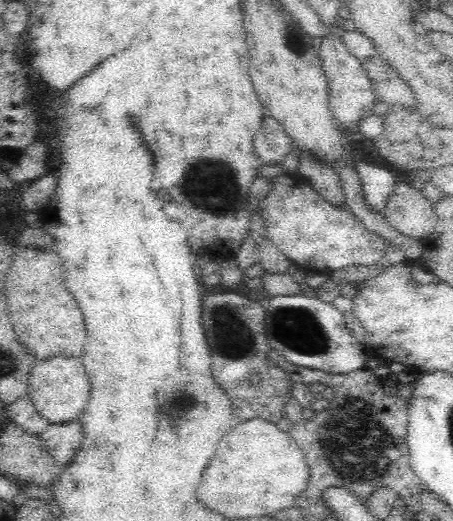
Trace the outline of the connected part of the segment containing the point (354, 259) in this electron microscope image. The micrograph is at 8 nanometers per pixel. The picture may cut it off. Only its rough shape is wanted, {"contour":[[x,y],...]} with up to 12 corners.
{"contour":[[298,172],[260,201],[266,238],[307,275],[373,266],[387,242]]}

